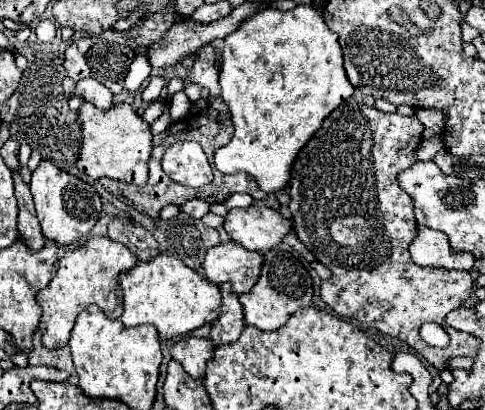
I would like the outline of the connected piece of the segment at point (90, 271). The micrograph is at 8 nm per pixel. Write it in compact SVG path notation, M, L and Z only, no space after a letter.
M91 237L83 247L67 251L59 259L53 281L37 293L37 303L43 307L42 343L49 349L65 347L69 333L77 315L89 305L99 305L109 319L121 317L121 287L117 275L125 269L131 269L137 263L137 257L121 243L107 237Z

